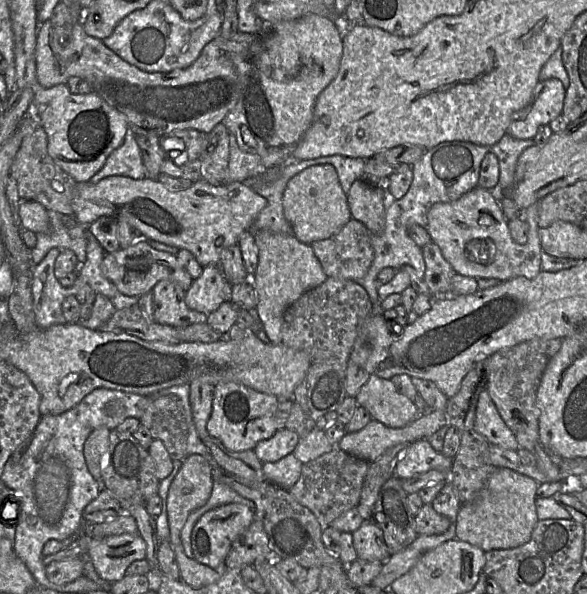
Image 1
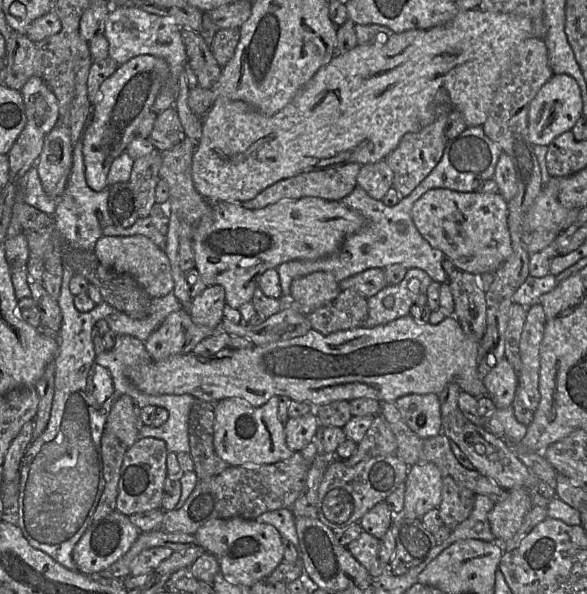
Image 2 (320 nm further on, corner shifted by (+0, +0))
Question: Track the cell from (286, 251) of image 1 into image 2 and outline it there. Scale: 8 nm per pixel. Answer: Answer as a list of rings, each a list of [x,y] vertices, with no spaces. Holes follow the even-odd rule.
[[[316,271],[293,280],[290,300],[299,306],[302,314],[308,315],[333,301],[340,292],[339,283],[331,273]]]

